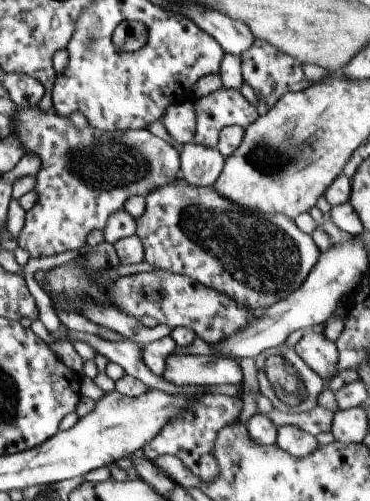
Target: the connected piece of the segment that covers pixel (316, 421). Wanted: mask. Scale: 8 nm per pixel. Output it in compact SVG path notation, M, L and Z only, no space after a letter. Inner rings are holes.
M318 405L311 411L303 413L283 413L273 408L267 416L277 430L288 425L303 430L313 437L317 437L322 432L330 432L332 430L332 419L334 418L333 413Z

